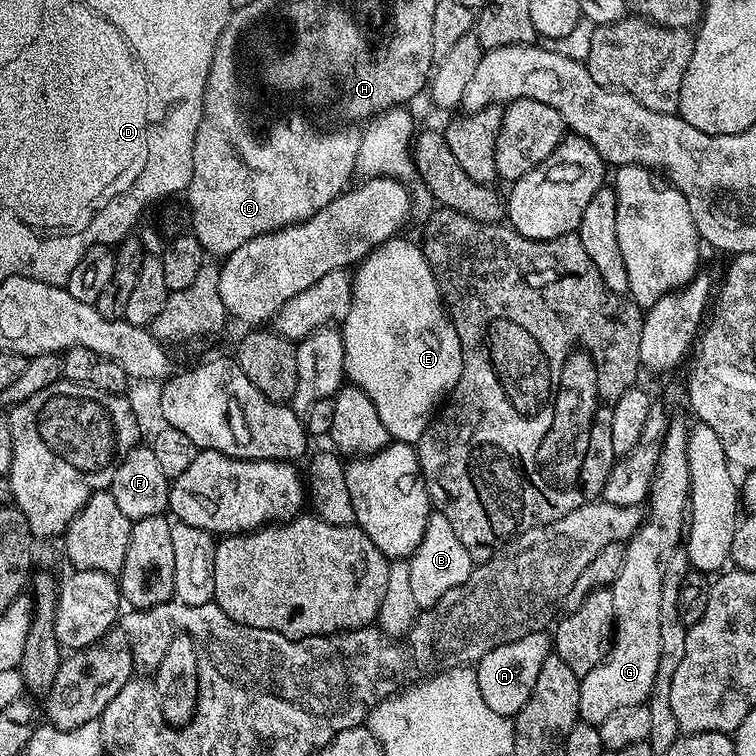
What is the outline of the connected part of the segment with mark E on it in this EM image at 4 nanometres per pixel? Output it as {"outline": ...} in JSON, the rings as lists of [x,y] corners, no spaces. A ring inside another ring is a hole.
{"outline":[[[393,238],[376,247],[369,256],[364,257],[359,264],[355,265],[352,278],[352,301],[350,302],[350,314],[346,314],[342,325],[342,335],[344,337],[344,375],[355,387],[361,388],[374,402],[374,410],[378,410],[378,418],[382,418],[382,426],[386,426],[389,437],[393,441],[401,444],[416,445],[422,438],[422,434],[428,429],[437,415],[438,409],[451,396],[456,389],[458,378],[462,374],[462,346],[458,334],[454,330],[451,320],[444,306],[444,301],[440,298],[440,291],[436,285],[434,274],[426,262],[423,251],[416,248],[408,240]]]}

